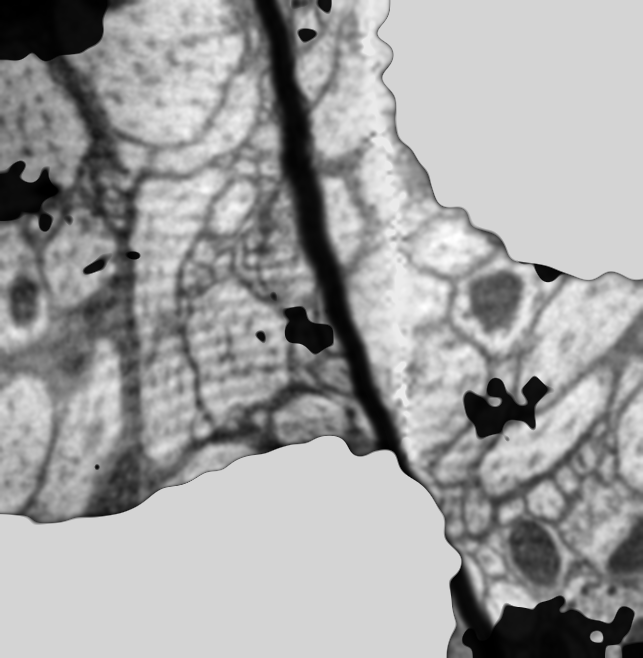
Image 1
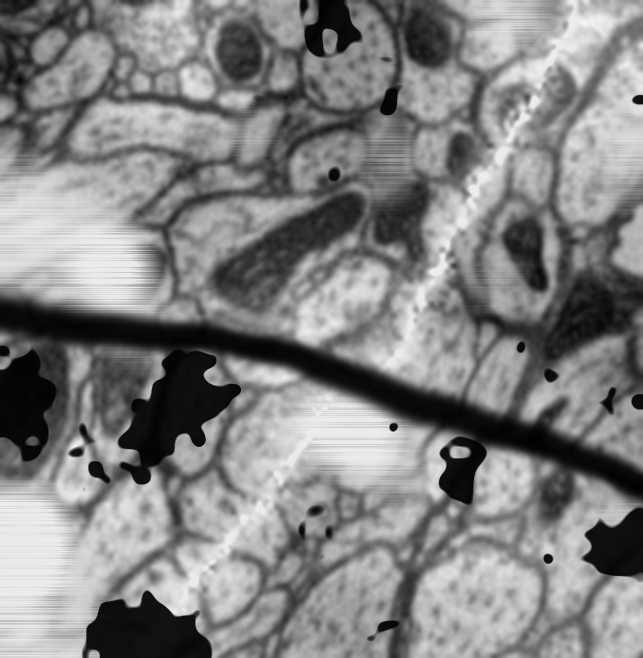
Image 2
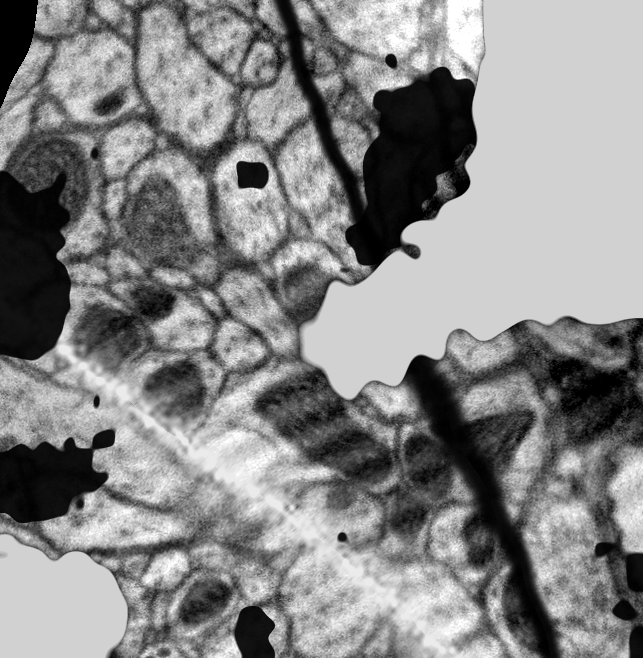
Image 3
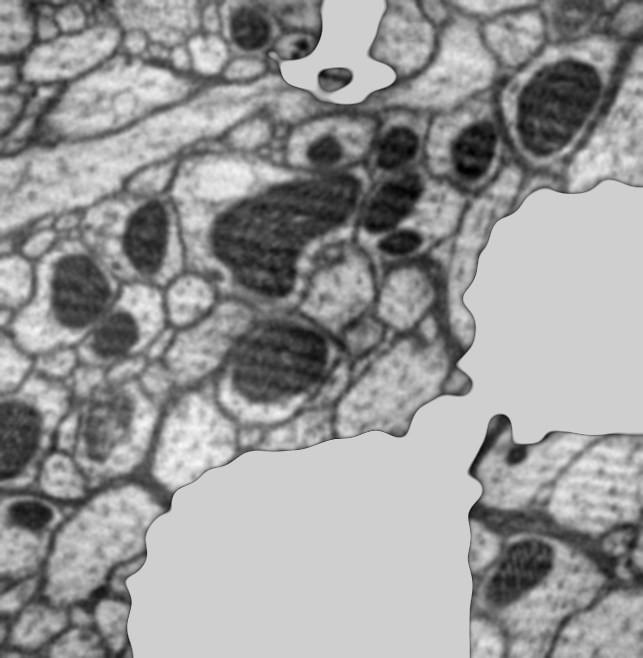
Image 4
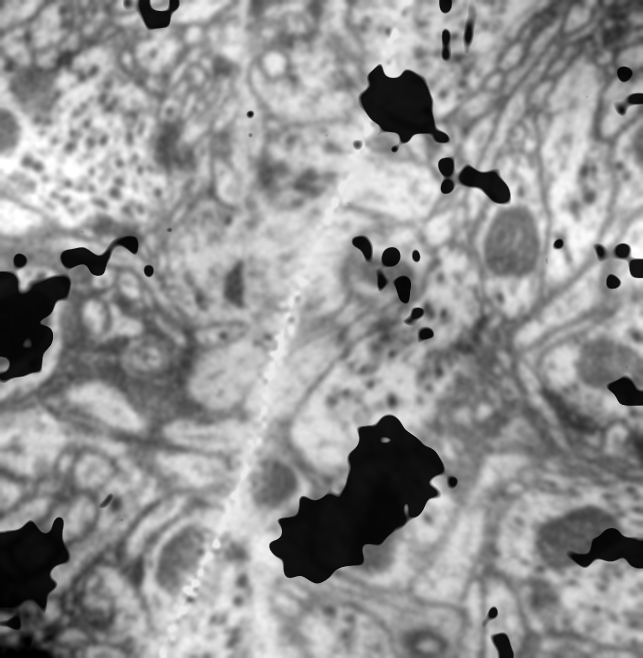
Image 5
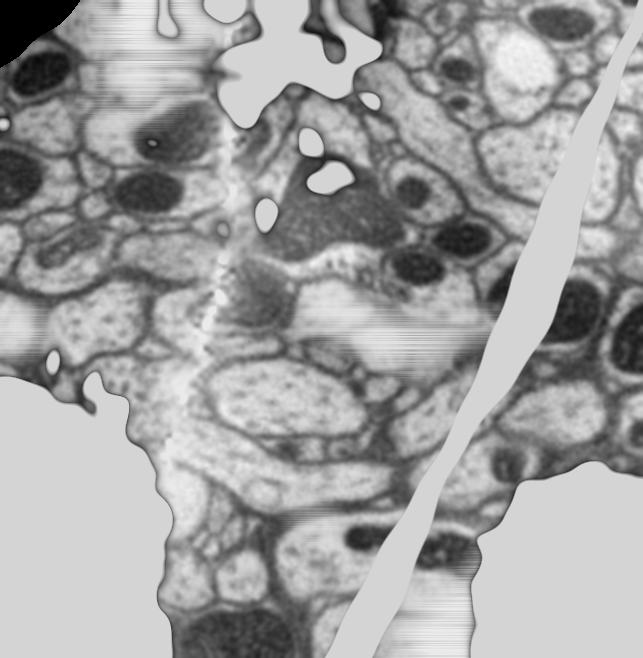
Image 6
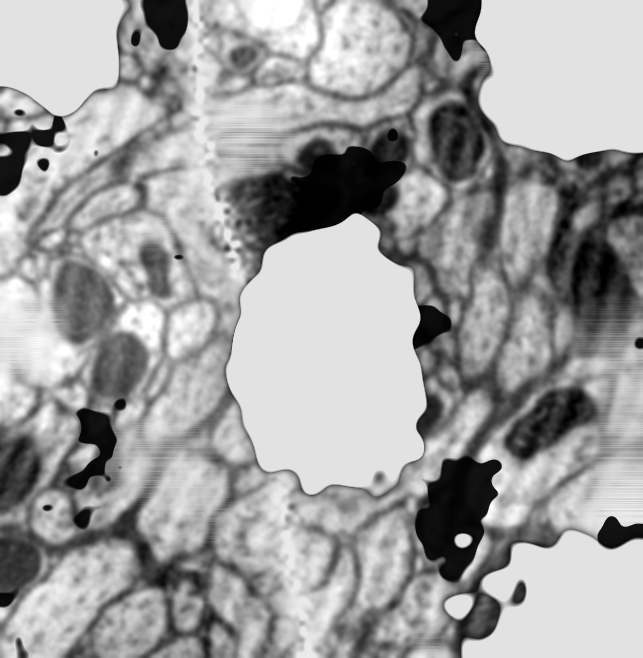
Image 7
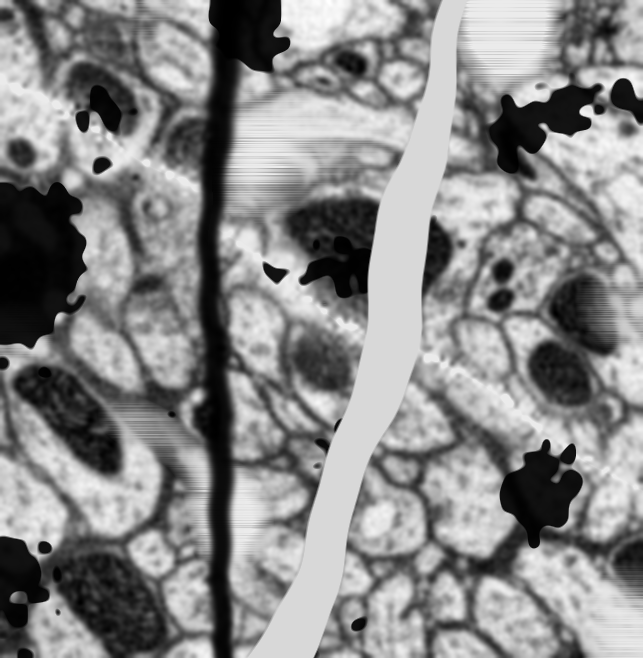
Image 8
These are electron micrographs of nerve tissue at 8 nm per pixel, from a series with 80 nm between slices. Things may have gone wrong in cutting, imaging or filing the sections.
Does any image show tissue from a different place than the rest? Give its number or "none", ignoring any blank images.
5

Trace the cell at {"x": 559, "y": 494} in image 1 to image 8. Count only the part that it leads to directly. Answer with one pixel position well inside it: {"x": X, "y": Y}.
{"x": 399, "y": 77}

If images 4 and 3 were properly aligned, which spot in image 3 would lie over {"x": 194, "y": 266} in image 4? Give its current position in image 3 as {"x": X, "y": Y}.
{"x": 238, "y": 367}

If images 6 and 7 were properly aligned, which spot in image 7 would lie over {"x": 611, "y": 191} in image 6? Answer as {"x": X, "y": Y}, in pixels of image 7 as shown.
{"x": 400, "y": 24}

